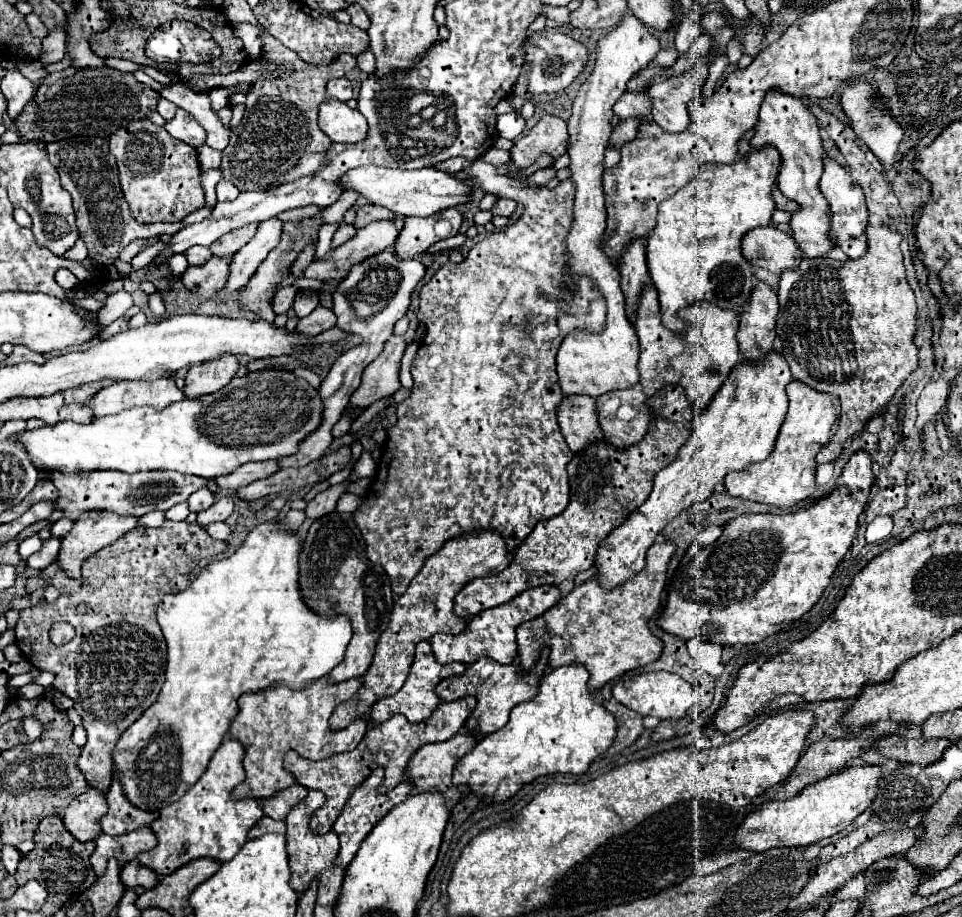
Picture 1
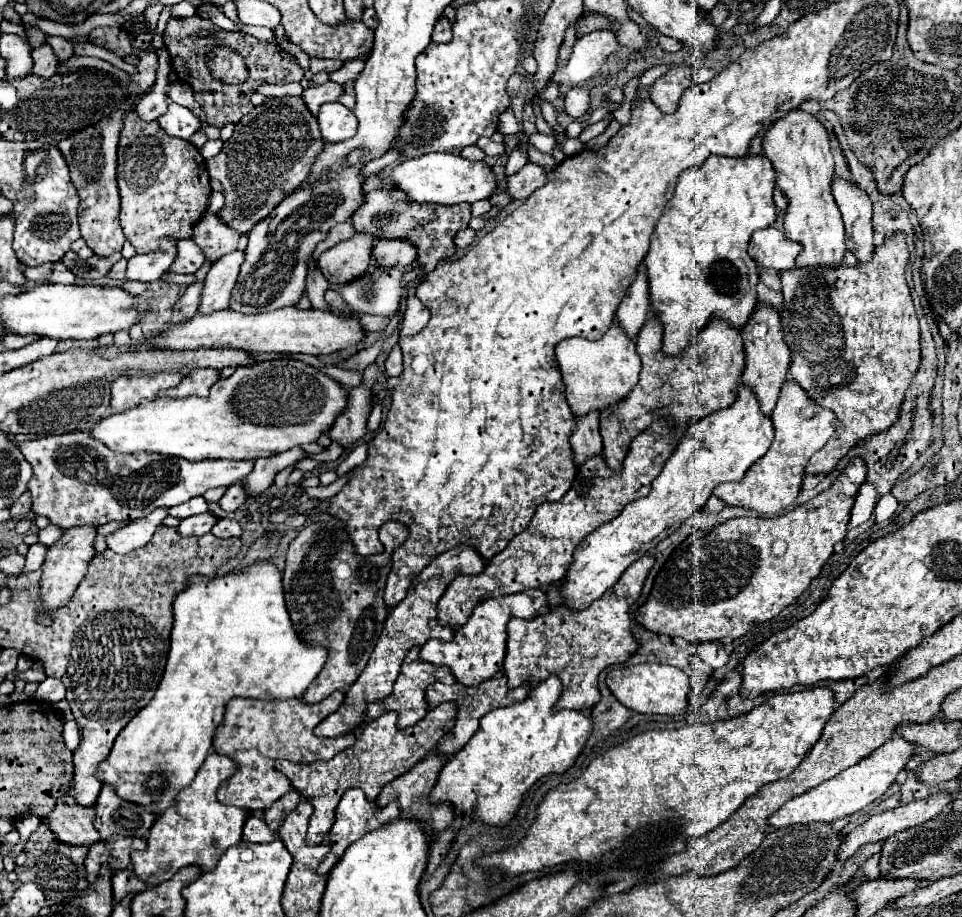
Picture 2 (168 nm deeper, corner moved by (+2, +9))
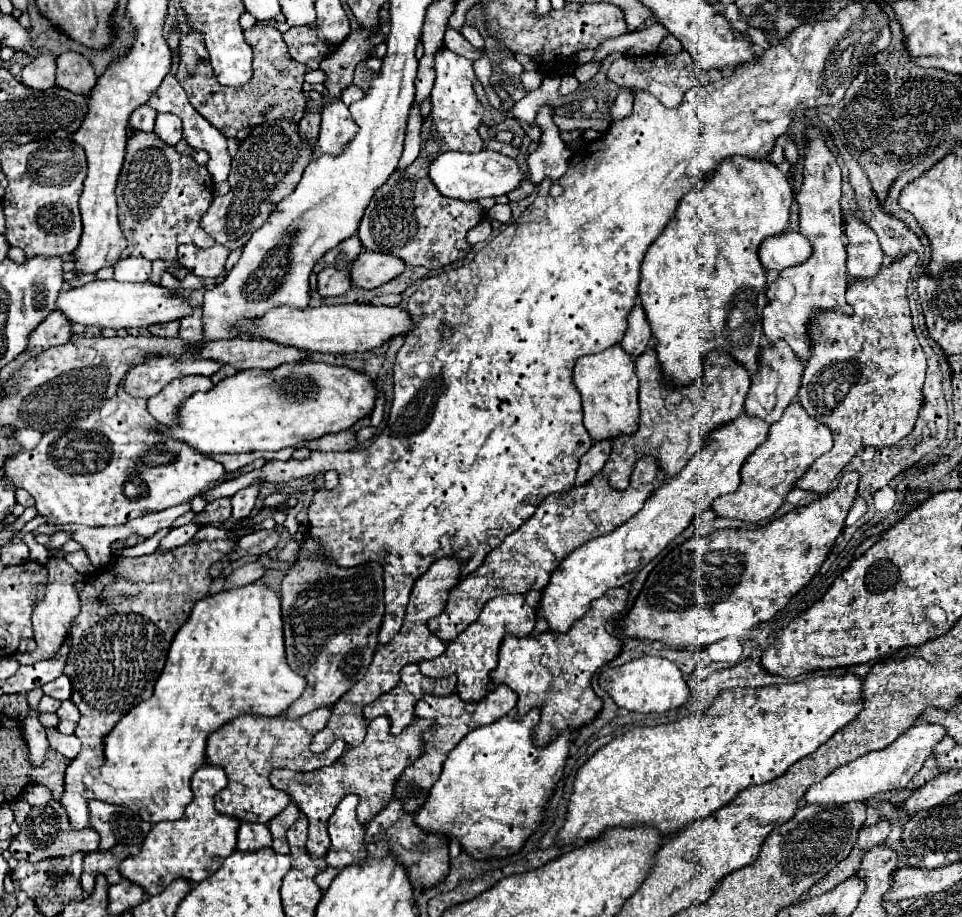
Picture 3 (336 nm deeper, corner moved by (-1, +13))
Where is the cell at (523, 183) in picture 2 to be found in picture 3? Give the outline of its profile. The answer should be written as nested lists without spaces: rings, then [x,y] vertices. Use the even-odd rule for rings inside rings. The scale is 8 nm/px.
[[[549,104],[541,106],[535,124],[541,128],[541,140],[539,140],[539,148],[531,152],[527,158],[527,168],[529,168],[527,180],[539,186],[545,178],[557,182],[565,174],[567,162],[571,158],[571,150],[561,140],[561,132],[553,122],[553,106]]]

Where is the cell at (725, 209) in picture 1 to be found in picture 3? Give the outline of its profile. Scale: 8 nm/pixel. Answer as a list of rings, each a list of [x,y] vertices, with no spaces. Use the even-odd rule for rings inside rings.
[[[745,156],[725,158],[723,164],[719,164],[715,168],[715,172],[711,172],[709,178],[703,182],[703,188],[691,188],[679,200],[675,216],[665,226],[665,230],[659,234],[659,238],[645,252],[645,258],[643,258],[643,264],[641,264],[641,284],[639,284],[639,298],[641,298],[641,304],[645,308],[647,322],[649,322],[651,330],[653,330],[653,336],[655,336],[655,352],[657,352],[659,364],[663,368],[663,374],[673,384],[695,384],[695,380],[699,380],[703,376],[703,358],[711,350],[723,350],[723,352],[731,354],[737,362],[743,362],[743,366],[751,374],[757,370],[759,348],[761,348],[761,312],[763,312],[763,308],[767,304],[767,298],[765,298],[765,274],[767,272],[765,272],[763,264],[759,262],[757,248],[759,248],[759,244],[765,238],[781,234],[781,232],[787,230],[789,214],[791,214],[791,204],[793,204],[793,190],[791,190],[789,176],[785,172],[781,172],[777,164],[773,164],[769,160],[749,160]]]

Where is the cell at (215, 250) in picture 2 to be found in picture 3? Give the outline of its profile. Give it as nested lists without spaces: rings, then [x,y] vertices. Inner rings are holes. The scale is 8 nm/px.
[[[217,242],[211,248],[189,246],[189,250],[188,244],[182,244],[178,247],[177,259],[195,276],[217,278],[225,268],[225,260],[229,252],[231,250],[227,250],[223,244]]]

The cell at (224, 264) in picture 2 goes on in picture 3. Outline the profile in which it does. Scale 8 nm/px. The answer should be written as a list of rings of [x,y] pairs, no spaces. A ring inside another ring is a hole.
[[[195,306],[189,316],[181,318],[179,338],[183,338],[189,344],[197,344],[199,340],[203,340],[203,308],[201,306]]]

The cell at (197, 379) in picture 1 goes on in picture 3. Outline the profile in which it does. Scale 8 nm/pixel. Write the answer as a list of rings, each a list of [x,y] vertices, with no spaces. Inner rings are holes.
[[[183,376],[177,378],[175,382],[169,382],[157,396],[153,396],[147,402],[149,414],[159,422],[159,424],[171,424],[175,420],[175,408],[191,394],[199,390],[211,390],[215,384],[207,376]]]

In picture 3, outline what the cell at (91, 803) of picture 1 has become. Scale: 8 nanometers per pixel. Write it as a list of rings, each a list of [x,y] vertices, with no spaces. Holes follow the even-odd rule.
[[[51,800],[45,806],[33,806],[25,824],[21,826],[21,832],[17,838],[11,842],[9,852],[17,860],[27,860],[27,862],[39,862],[45,858],[53,856],[71,856],[73,852],[93,852],[99,848],[99,832],[95,832],[91,826],[83,830],[75,830],[69,824],[69,816],[63,808],[61,802]]]

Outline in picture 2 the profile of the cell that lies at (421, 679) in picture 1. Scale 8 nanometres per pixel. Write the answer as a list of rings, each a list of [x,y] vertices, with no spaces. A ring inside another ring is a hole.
[[[412,648],[406,654],[406,658],[402,662],[402,668],[400,668],[400,676],[398,676],[398,680],[394,684],[394,692],[388,698],[384,698],[384,700],[378,700],[374,704],[368,704],[366,716],[370,720],[376,720],[378,716],[382,716],[386,712],[396,712],[398,714],[398,728],[408,728],[408,726],[416,724],[418,720],[422,720],[426,716],[426,712],[428,712],[428,704],[426,704],[426,698],[424,698],[426,686],[430,686],[434,682],[456,684],[456,678],[452,676],[450,668],[446,668],[446,666],[432,666],[428,662],[422,662],[418,658],[418,652],[420,652],[420,648]]]

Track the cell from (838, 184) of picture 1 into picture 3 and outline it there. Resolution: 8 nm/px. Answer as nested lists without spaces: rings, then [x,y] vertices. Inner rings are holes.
[[[857,214],[845,216],[845,236],[849,238],[847,246],[847,270],[851,278],[871,278],[879,272],[883,262],[883,250],[875,232],[863,224]]]

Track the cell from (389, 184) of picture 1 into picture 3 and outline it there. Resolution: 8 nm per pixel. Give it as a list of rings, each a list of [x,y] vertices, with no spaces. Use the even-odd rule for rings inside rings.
[[[447,150],[447,152],[441,152],[429,164],[429,178],[445,198],[479,200],[485,196],[497,198],[501,194],[509,194],[519,186],[519,182],[523,180],[523,174],[513,158],[499,152],[481,150],[479,154],[463,154],[457,150]]]

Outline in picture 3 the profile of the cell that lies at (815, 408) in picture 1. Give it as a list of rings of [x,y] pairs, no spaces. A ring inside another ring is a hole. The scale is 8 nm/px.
[[[793,402],[783,412],[783,418],[769,428],[769,438],[763,448],[757,448],[741,470],[741,486],[733,494],[725,494],[713,500],[711,508],[723,518],[741,518],[759,522],[773,516],[787,494],[795,488],[795,482],[807,472],[807,468],[833,446],[833,436],[827,424],[811,418],[799,402]]]

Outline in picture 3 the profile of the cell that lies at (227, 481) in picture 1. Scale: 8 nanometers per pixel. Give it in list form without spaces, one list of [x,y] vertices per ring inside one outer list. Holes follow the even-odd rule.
[[[119,388],[111,400],[105,400],[99,410],[91,412],[83,420],[77,420],[71,428],[45,432],[33,450],[21,448],[11,454],[3,472],[11,484],[27,490],[35,498],[39,516],[47,518],[47,524],[51,526],[117,526],[187,502],[215,486],[223,478],[225,466],[201,452],[195,452],[193,448],[187,448],[187,444],[175,444],[175,440],[167,440],[165,436],[159,436],[159,432],[145,430],[143,426],[155,428],[157,424],[145,404],[147,400],[135,400]]]

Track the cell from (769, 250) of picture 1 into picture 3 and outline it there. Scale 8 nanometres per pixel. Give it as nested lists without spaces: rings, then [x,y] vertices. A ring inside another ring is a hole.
[[[783,232],[773,238],[767,238],[759,246],[761,264],[767,270],[783,270],[795,264],[801,264],[811,256],[811,244],[799,232]]]

